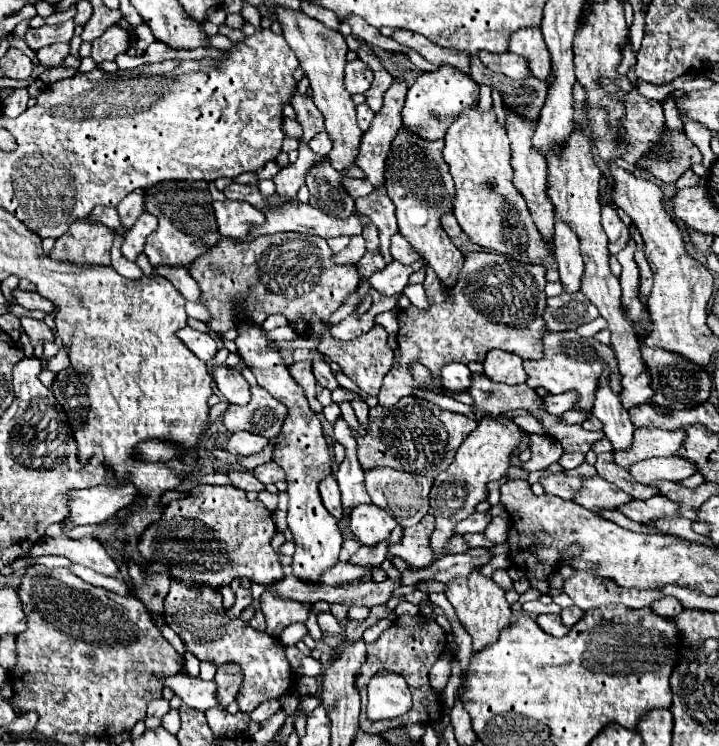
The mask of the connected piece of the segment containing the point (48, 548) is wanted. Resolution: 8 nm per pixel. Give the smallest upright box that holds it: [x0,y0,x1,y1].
[29,536,119,576]

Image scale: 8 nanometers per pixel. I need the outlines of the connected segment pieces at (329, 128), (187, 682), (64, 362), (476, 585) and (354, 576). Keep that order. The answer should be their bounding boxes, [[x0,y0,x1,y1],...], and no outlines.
[[275,6,363,178],[163,670,221,712],[47,346,69,374],[445,568,513,652],[321,562,369,586]]

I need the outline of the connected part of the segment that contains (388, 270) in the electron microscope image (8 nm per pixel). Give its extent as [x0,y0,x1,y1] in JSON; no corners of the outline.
[369,258,427,296]

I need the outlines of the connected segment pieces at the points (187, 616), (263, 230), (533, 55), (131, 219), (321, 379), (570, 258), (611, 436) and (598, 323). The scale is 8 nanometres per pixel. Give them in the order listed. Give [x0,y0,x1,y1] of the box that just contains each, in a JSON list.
[[165,580,295,712],[249,200,363,238],[509,28,551,80],[117,190,145,228],[313,360,339,390],[555,220,583,292],[593,368,635,452],[576,317,608,337]]

